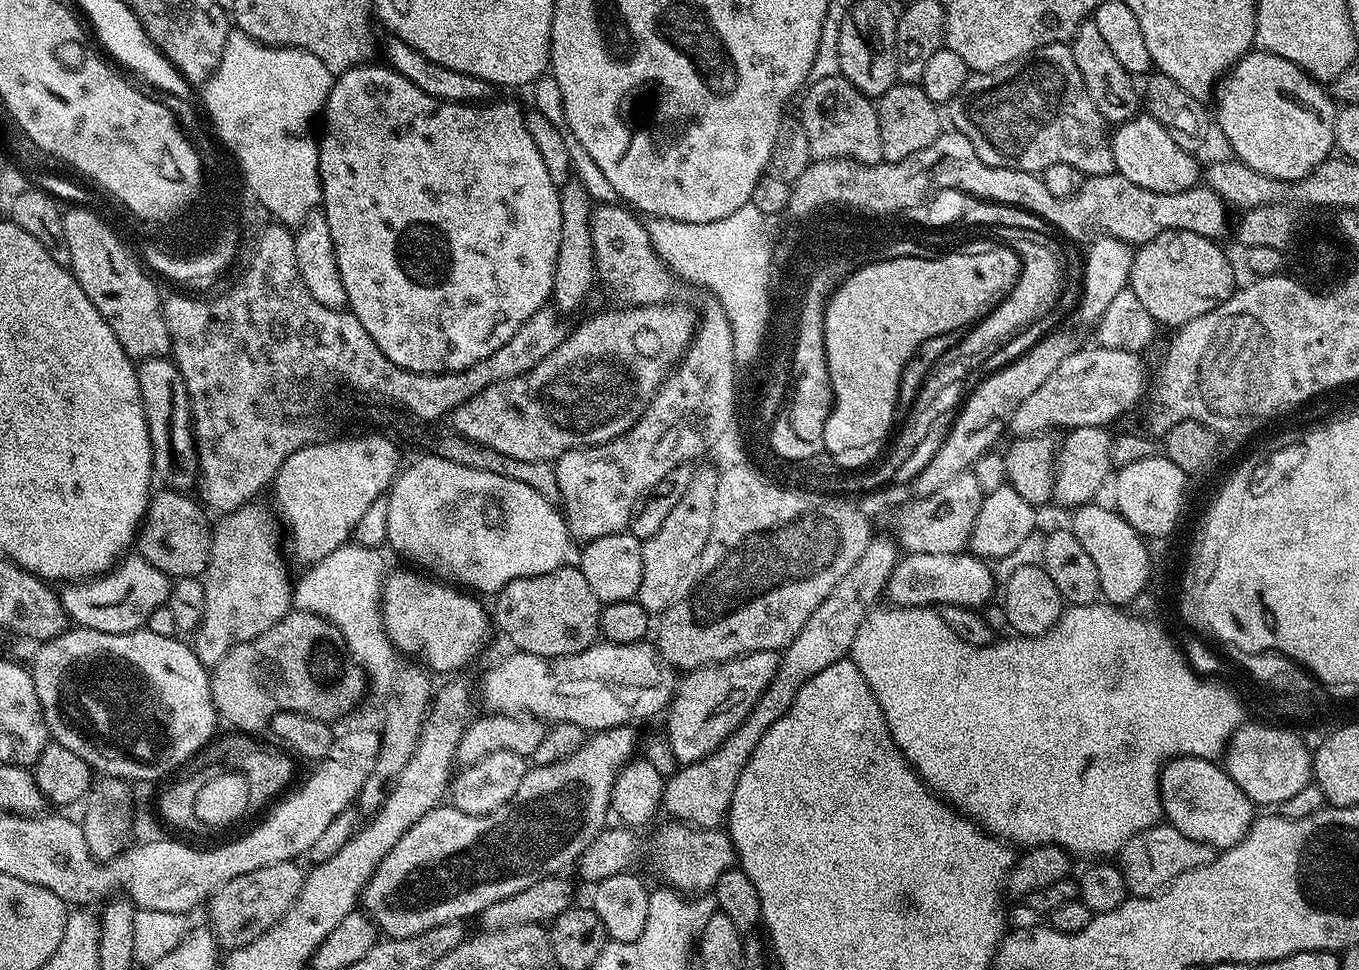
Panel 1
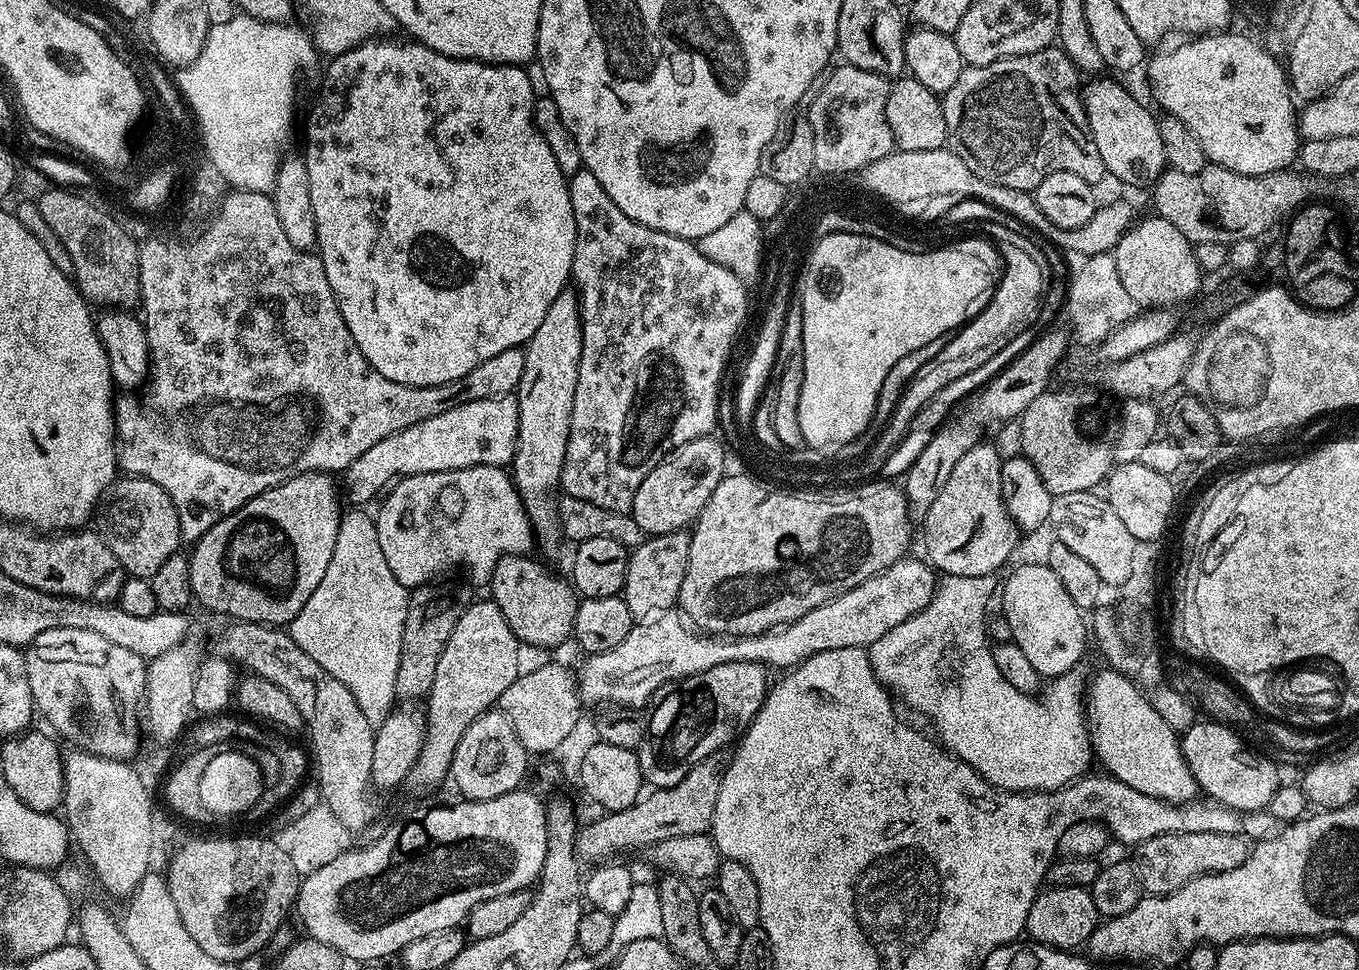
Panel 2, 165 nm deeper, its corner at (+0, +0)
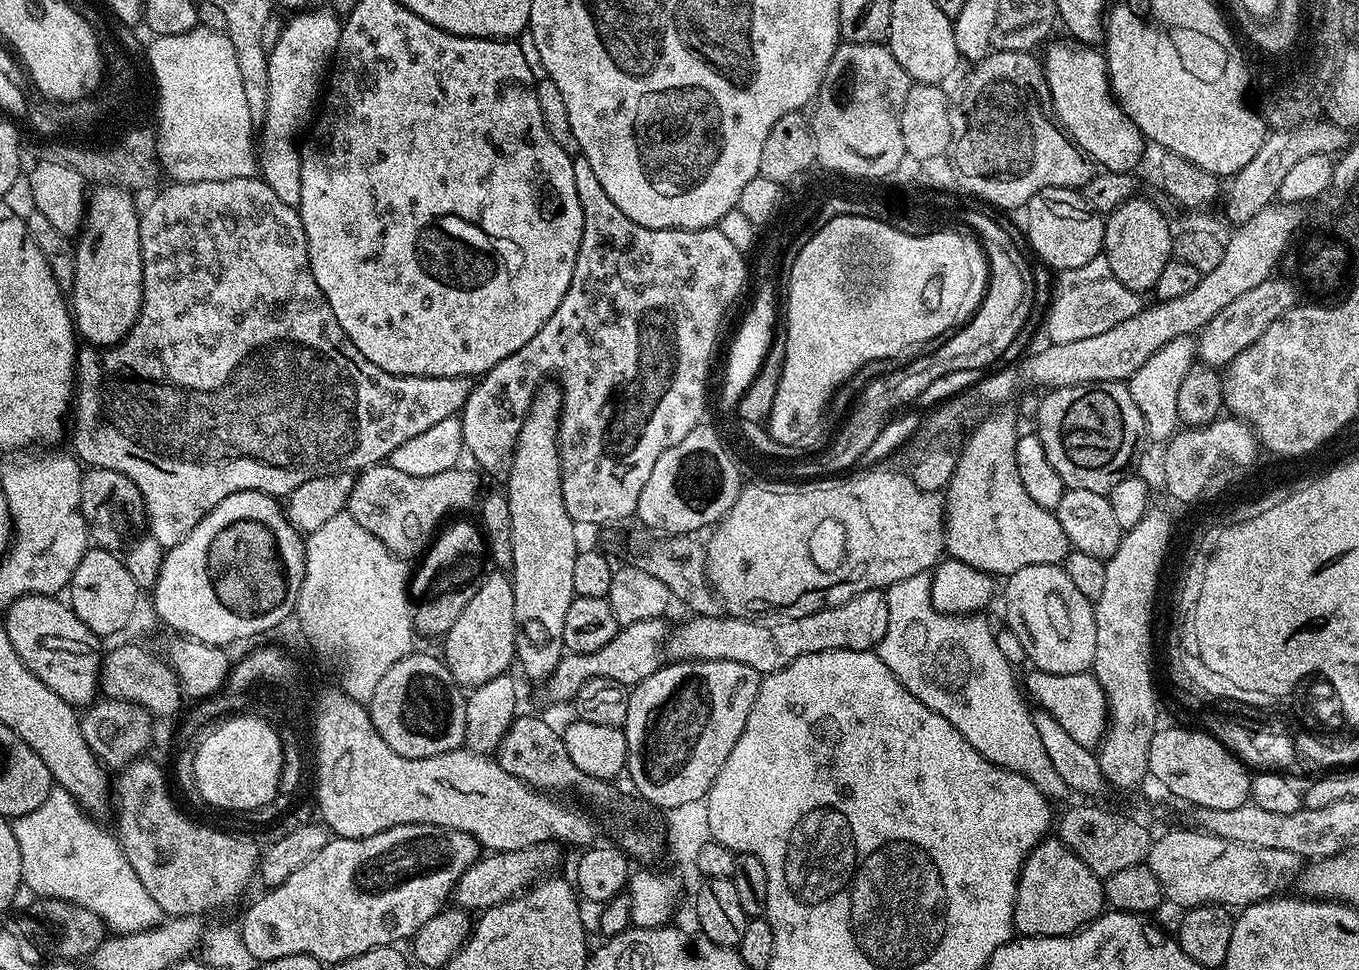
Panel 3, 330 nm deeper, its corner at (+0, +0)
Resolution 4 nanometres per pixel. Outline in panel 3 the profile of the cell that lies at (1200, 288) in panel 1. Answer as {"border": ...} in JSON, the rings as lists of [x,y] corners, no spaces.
{"border":[[[1133,198],[1107,213],[1104,221],[1104,250],[1114,278],[1137,294],[1151,293],[1166,262],[1174,256],[1174,231],[1168,220],[1148,200]]]}

